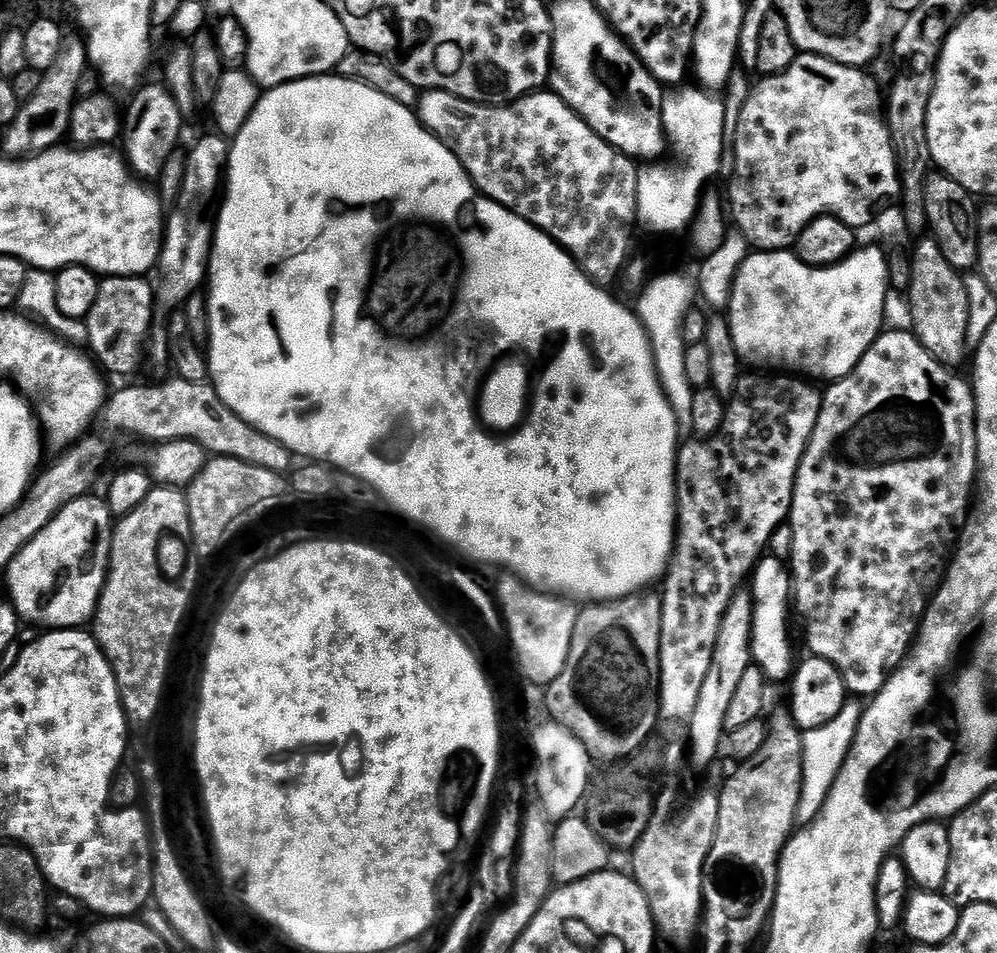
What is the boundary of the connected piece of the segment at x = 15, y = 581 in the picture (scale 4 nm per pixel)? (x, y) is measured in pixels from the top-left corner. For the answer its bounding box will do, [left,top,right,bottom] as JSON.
[6,494,114,629]

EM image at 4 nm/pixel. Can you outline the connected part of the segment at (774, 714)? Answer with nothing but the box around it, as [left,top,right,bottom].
[711,687,803,888]

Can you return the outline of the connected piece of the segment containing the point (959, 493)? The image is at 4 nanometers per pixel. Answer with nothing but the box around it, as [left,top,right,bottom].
[787,330,978,698]

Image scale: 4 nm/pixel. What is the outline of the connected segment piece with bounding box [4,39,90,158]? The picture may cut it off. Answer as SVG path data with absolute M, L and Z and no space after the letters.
M72 40L63 45L60 51L56 54L56 61L43 73L44 78L37 86L34 94L29 98L28 102L24 103L17 109L16 114L10 124L5 127L4 132L4 153L10 158L24 158L29 155L36 155L37 152L44 152L49 148L57 147L66 138L69 133L70 115L77 101L78 86L84 72L84 67L89 67L88 53L86 51L85 41Z

